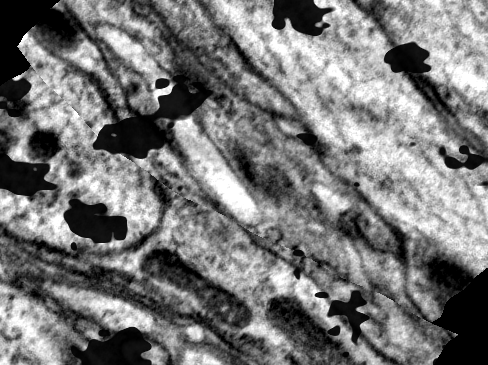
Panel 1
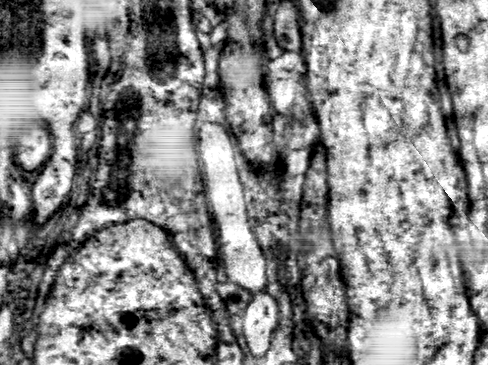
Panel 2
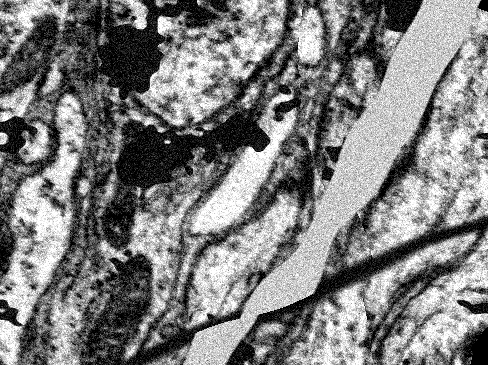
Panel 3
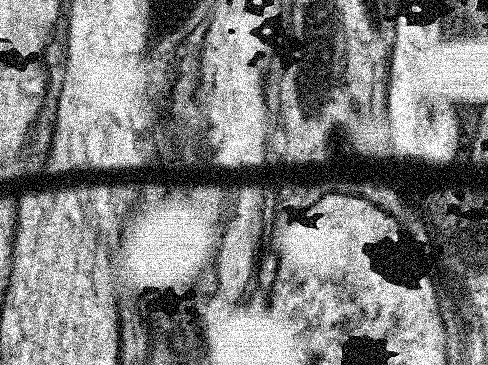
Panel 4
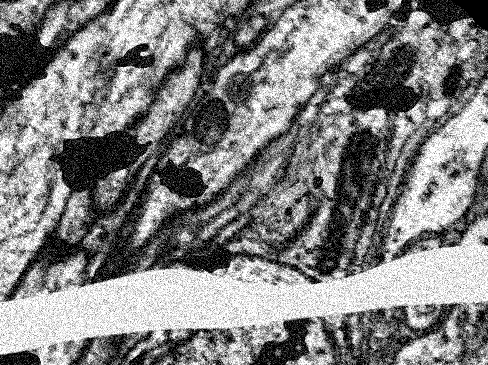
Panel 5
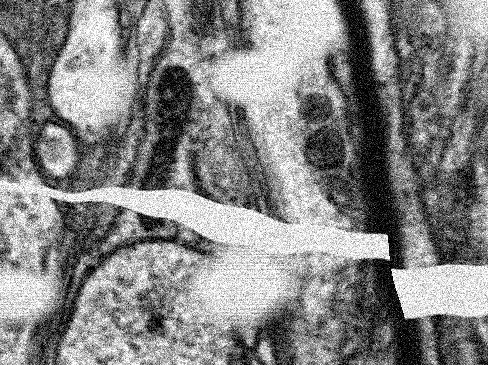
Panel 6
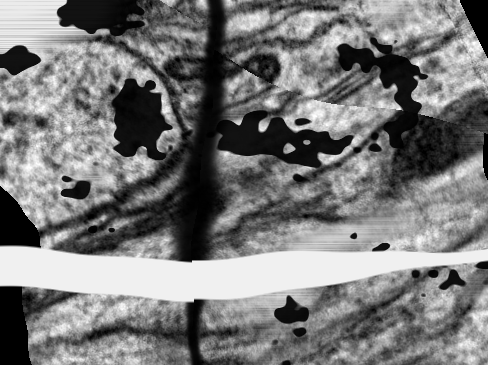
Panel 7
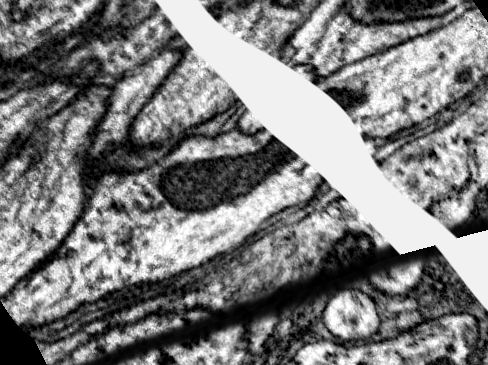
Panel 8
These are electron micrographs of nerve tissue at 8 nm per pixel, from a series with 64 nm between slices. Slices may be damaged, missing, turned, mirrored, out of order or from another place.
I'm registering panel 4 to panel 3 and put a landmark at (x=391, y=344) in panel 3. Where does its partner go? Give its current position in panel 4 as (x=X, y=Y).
(x=40, y=80)

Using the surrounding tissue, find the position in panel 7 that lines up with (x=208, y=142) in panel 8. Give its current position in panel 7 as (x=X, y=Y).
(x=236, y=222)

